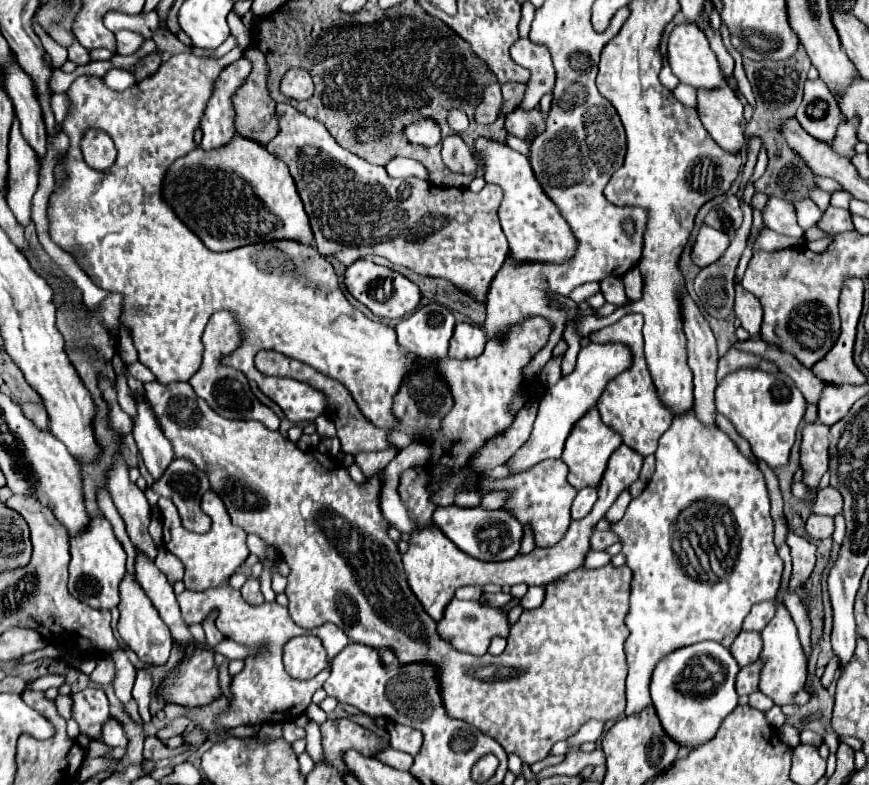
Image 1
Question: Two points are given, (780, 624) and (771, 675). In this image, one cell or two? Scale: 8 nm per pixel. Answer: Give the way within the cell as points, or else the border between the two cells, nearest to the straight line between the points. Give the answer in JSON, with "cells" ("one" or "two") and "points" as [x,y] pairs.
{"cells":"one","points":[[776,651]]}

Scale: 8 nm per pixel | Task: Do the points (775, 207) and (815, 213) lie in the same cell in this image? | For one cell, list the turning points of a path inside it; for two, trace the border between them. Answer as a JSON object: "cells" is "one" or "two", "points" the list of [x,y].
{"cells":"two","points":[[789,201],[789,203],[791,204],[791,209],[795,212],[795,219],[797,219],[799,227],[803,228],[805,231]]}

